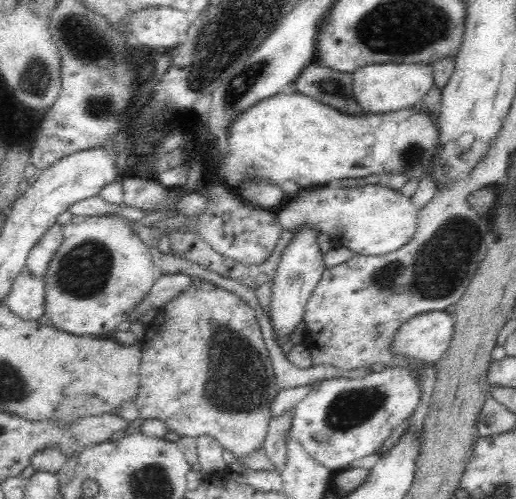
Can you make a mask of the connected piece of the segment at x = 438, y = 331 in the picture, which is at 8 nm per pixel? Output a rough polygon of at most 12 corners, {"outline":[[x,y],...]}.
{"outline":[[419,314],[399,326],[391,351],[434,365],[449,350],[455,319]]}

